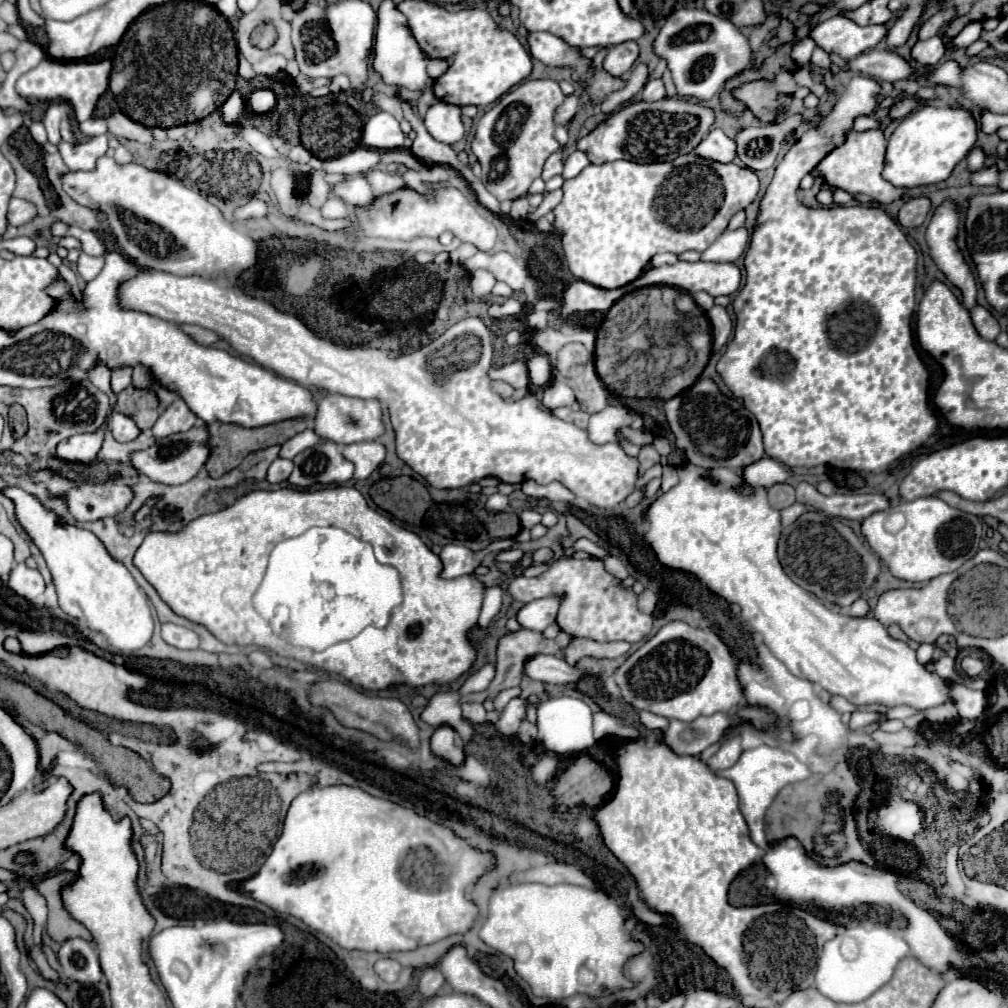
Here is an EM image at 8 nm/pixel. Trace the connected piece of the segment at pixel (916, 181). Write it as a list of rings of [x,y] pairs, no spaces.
[[[920,105],[908,113],[888,139],[886,165],[882,177],[894,187],[920,187],[946,181],[952,169],[970,153],[978,139],[978,121],[974,115],[960,107]]]

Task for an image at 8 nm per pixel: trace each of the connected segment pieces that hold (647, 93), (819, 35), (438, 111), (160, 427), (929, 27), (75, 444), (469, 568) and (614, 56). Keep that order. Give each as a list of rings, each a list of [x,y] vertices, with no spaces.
[[[652,79],[642,89],[642,101],[648,101],[650,103],[650,101],[660,101],[664,97],[666,97],[666,93],[664,93],[662,79]]]
[[[838,15],[838,17],[832,17],[832,19],[816,25],[812,29],[810,37],[826,53],[836,53],[842,59],[852,59],[852,57],[876,47],[886,37],[886,33],[888,33],[886,23],[862,27],[862,25],[854,23],[852,19]]]
[[[432,105],[426,113],[428,133],[446,145],[452,145],[464,137],[464,125],[460,121],[458,105]]]
[[[178,397],[172,405],[168,405],[156,425],[152,427],[152,433],[156,439],[162,439],[162,437],[168,437],[168,435],[174,435],[174,433],[180,433],[180,431],[188,431],[196,425],[198,417],[186,407],[186,403]]]
[[[950,7],[950,9],[946,9],[946,11],[940,11],[938,15],[930,17],[930,19],[920,27],[918,39],[930,39],[930,37],[938,35],[954,17],[956,17],[956,9],[954,9],[954,7]]]
[[[106,423],[104,427],[100,427],[100,431],[92,431],[92,433],[84,433],[84,435],[74,435],[68,441],[58,445],[58,457],[72,461],[72,463],[92,463],[96,459],[96,453],[102,447],[104,441],[104,433],[106,433]]]
[[[456,540],[442,547],[440,559],[444,563],[442,577],[446,577],[446,579],[454,579],[454,577],[460,577],[460,575],[474,573],[474,569],[482,563],[478,553],[474,553],[461,541]]]
[[[626,41],[626,43],[610,47],[610,51],[604,59],[604,69],[608,73],[620,77],[634,65],[636,59],[638,59],[638,45],[634,41]]]

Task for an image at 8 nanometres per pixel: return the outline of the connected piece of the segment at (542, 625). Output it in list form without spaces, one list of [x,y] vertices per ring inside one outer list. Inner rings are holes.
[[[550,595],[544,599],[536,599],[528,605],[524,605],[518,611],[518,621],[524,629],[532,631],[544,631],[552,621],[556,621],[556,613],[560,609],[560,595]]]

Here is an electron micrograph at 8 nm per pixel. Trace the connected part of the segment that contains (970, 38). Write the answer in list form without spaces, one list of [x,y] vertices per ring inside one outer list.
[[[978,21],[970,23],[968,27],[962,29],[962,33],[958,37],[954,37],[950,47],[968,47],[968,45],[972,45],[980,37],[980,33],[982,33],[982,23],[978,23]]]

